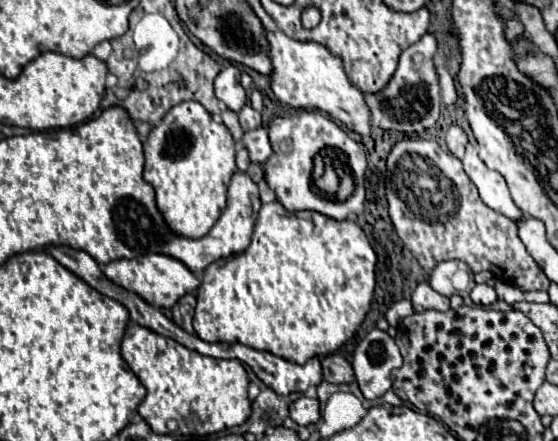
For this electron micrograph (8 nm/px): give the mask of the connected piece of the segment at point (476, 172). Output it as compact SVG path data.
M467 144L467 152L463 158L463 166L467 176L473 180L473 184L479 190L481 200L497 210L499 214L505 214L511 220L519 220L523 216L523 212L515 206L515 202L511 200L511 194L507 190L507 184L503 180L503 176L495 170L489 170L483 160L477 154L477 148L473 144Z

